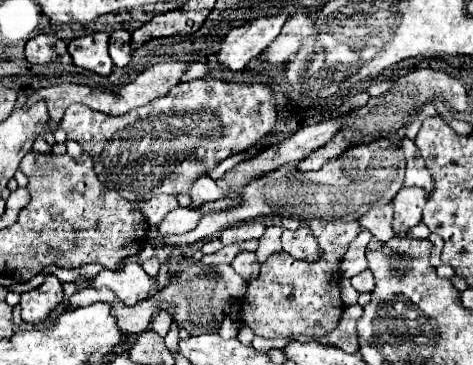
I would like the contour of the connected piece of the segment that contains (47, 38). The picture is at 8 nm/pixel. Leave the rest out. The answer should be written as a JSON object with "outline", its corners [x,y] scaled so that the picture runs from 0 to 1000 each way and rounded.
{"outline":[[[76,96],[51,129],[51,156],[59,173],[148,173],[148,151],[140,140],[140,118],[118,96]]]}

